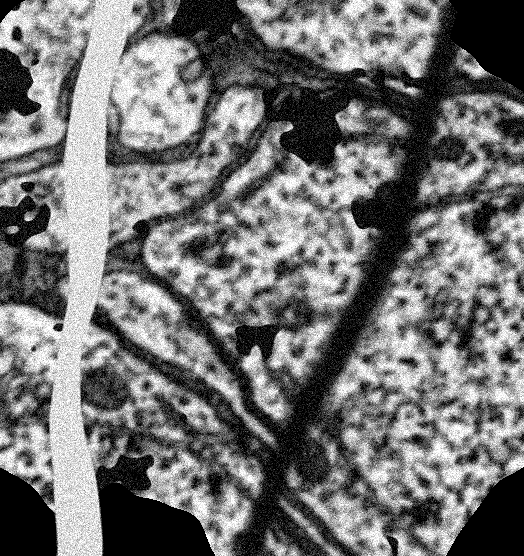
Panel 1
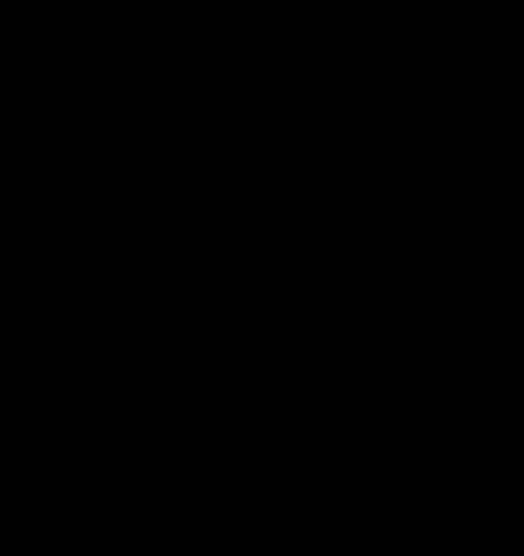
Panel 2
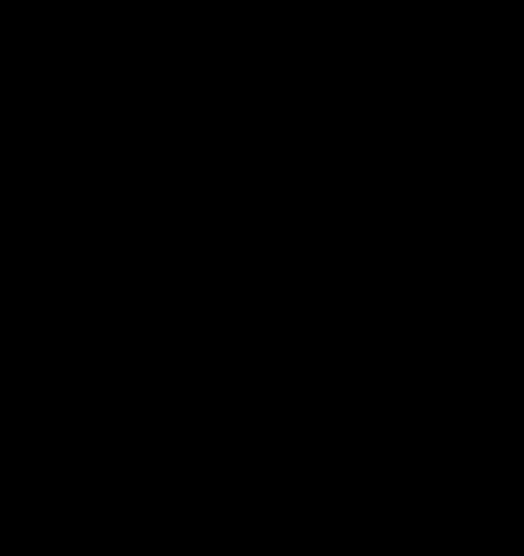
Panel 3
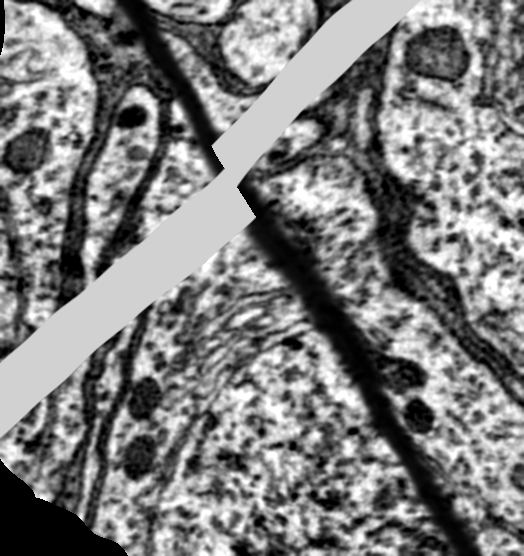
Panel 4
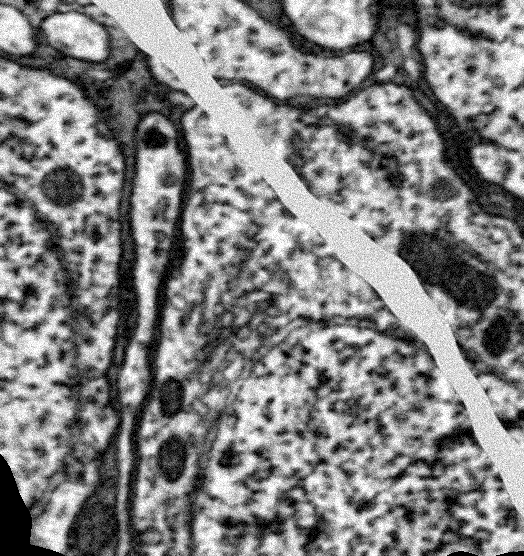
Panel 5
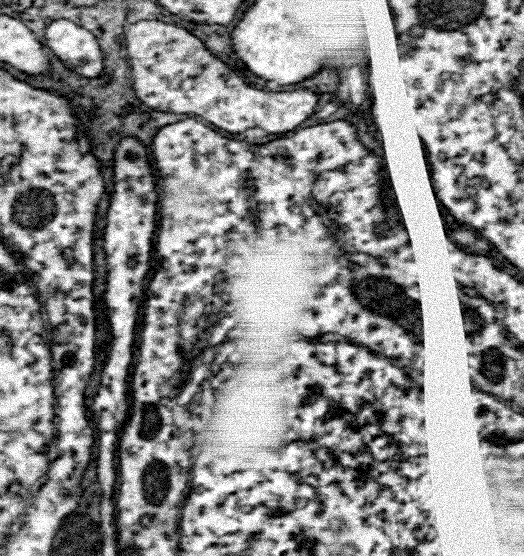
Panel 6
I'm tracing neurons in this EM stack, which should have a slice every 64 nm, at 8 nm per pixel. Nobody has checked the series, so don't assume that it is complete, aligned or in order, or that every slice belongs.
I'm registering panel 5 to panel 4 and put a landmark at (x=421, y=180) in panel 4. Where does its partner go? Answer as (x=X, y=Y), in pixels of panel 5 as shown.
(x=482, y=111)

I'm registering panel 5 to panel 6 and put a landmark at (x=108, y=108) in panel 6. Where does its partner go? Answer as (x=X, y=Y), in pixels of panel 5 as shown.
(x=126, y=93)

